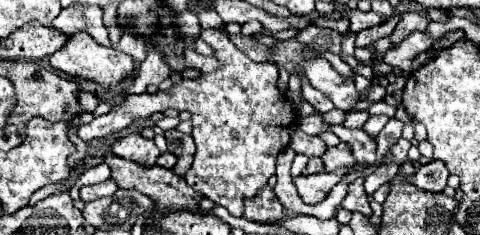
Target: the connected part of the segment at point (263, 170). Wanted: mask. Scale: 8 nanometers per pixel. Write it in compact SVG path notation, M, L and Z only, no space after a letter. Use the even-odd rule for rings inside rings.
M206 28L200 38L216 50L216 58L222 64L214 74L202 74L198 80L182 80L156 94L128 96L122 106L94 118L90 124L74 126L70 122L68 132L76 132L78 138L88 142L130 126L134 118L146 118L166 108L188 110L192 114L196 154L184 180L202 196L224 206L232 216L242 216L244 200L254 198L268 184L268 178L274 174L276 154L288 146L288 134L296 126L294 106L276 88L278 68L272 62L258 64L250 60L236 48L224 28Z

